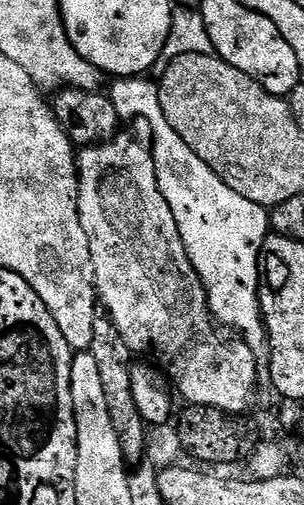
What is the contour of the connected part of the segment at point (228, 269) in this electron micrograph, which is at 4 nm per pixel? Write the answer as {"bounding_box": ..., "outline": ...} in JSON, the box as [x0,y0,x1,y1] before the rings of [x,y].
{"bounding_box":[108,78,270,358],"outline":[[[118,78],[108,89],[112,106],[116,106],[116,114],[123,121],[133,116],[142,115],[150,132],[154,135],[152,151],[156,166],[156,182],[160,186],[160,194],[164,194],[164,202],[168,202],[168,210],[172,210],[172,218],[176,218],[176,226],[180,230],[180,238],[184,242],[184,250],[202,279],[206,288],[206,297],[210,303],[210,315],[223,329],[231,328],[246,341],[246,345],[254,351],[254,355],[262,358],[267,355],[266,321],[260,310],[258,301],[258,259],[262,247],[270,232],[270,214],[256,202],[248,202],[244,194],[236,194],[232,186],[228,186],[208,165],[186,145],[184,138],[168,126],[168,118],[164,118],[164,110],[160,106],[158,84],[150,78]]]}

